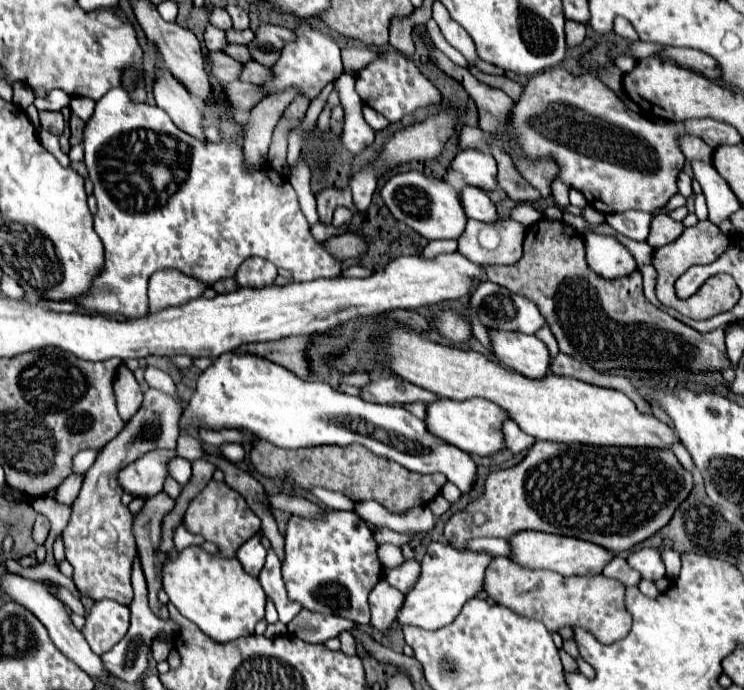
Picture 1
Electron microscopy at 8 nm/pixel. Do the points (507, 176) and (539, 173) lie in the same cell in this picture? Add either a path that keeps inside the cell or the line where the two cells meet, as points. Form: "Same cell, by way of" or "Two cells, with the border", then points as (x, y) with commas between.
Two cells, with the border (515, 158), (517, 171), (520, 171), (520, 174), (537, 191), (540, 191), (541, 195)

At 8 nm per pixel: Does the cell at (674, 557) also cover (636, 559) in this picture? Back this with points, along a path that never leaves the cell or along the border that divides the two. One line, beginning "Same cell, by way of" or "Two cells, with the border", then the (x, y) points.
Two cells, with the border (661, 551), (662, 560), (664, 561), (666, 567), (665, 576)

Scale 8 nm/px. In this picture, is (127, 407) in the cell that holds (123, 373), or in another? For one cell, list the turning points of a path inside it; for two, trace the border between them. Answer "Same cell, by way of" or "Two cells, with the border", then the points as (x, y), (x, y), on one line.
Same cell, by way of (127, 390)

